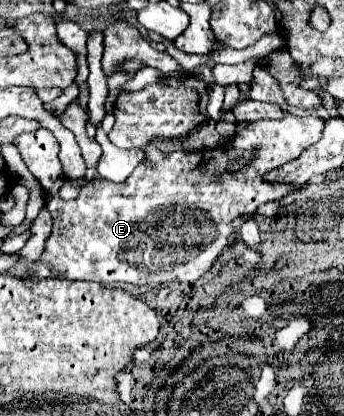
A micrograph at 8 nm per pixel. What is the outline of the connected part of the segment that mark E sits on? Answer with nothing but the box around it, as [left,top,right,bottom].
[16,109,324,285]

